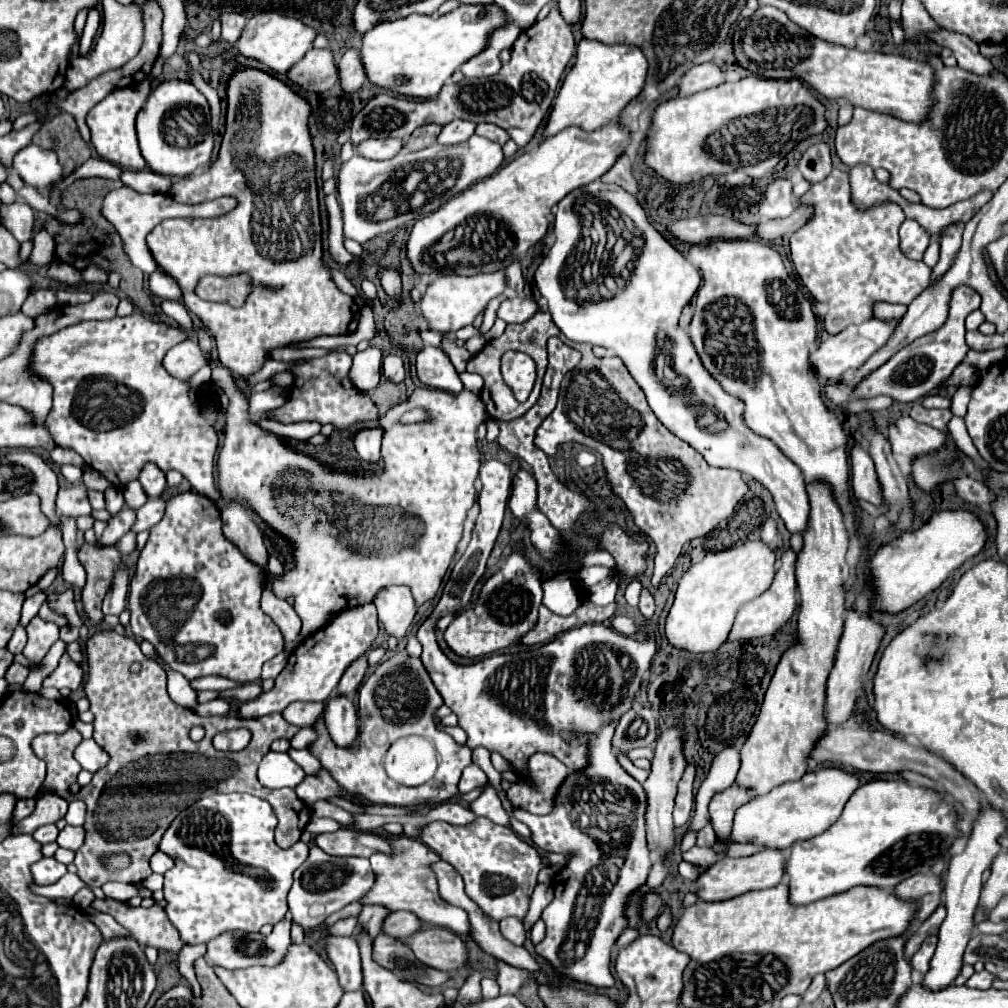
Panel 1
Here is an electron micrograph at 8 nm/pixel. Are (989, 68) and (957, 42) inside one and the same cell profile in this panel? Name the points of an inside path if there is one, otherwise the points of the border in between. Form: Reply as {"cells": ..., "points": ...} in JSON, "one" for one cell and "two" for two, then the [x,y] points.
{"cells":"one","points":[[985,67]]}

